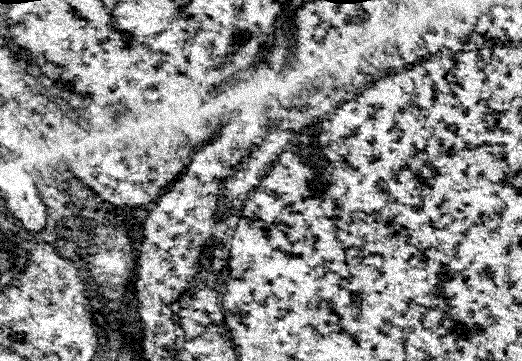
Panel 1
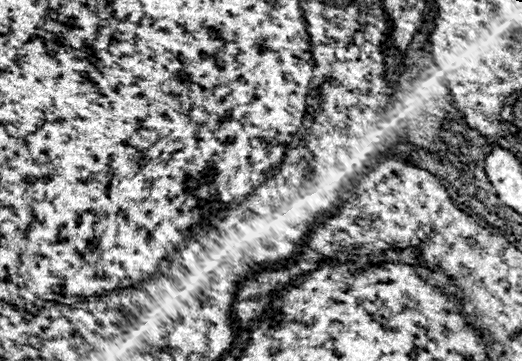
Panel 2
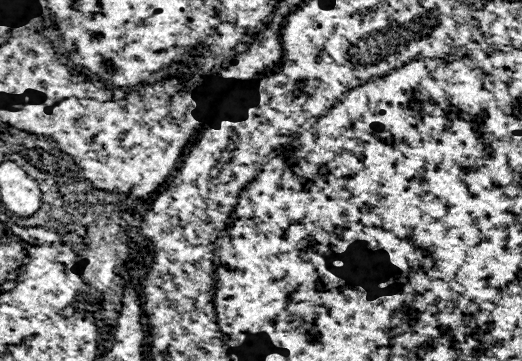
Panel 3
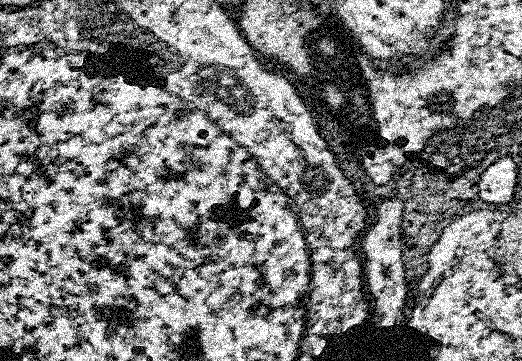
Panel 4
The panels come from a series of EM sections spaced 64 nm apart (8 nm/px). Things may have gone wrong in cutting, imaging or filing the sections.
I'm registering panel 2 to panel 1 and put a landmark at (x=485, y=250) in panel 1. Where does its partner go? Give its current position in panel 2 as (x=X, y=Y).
(x=43, y=97)

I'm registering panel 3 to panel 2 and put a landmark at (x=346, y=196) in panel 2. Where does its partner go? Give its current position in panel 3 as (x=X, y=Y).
(x=177, y=163)

